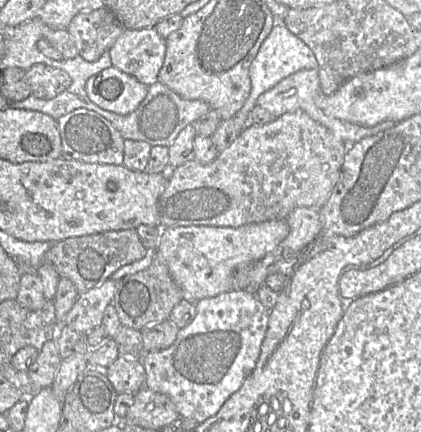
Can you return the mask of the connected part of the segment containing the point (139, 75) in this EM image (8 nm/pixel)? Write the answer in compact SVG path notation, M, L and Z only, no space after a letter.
M154 27L124 30L108 53L112 66L150 86L158 81L166 40Z

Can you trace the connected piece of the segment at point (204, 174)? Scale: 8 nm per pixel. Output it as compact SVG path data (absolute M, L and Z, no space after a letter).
M297 110L281 115L264 126L247 124L241 134L209 164L196 160L169 170L167 185L159 196L160 228L171 226L240 227L281 220L296 208L321 208L334 189L348 145L329 129Z

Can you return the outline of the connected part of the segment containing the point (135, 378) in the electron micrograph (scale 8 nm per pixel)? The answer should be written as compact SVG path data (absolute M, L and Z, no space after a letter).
M119 356L106 369L117 393L136 393L145 387L146 372L140 359Z

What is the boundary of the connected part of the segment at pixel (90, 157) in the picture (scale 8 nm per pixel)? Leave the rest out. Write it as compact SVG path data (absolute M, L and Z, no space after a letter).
M79 108L56 121L62 145L62 153L59 158L91 164L123 164L124 138L112 123L95 113L95 111Z

